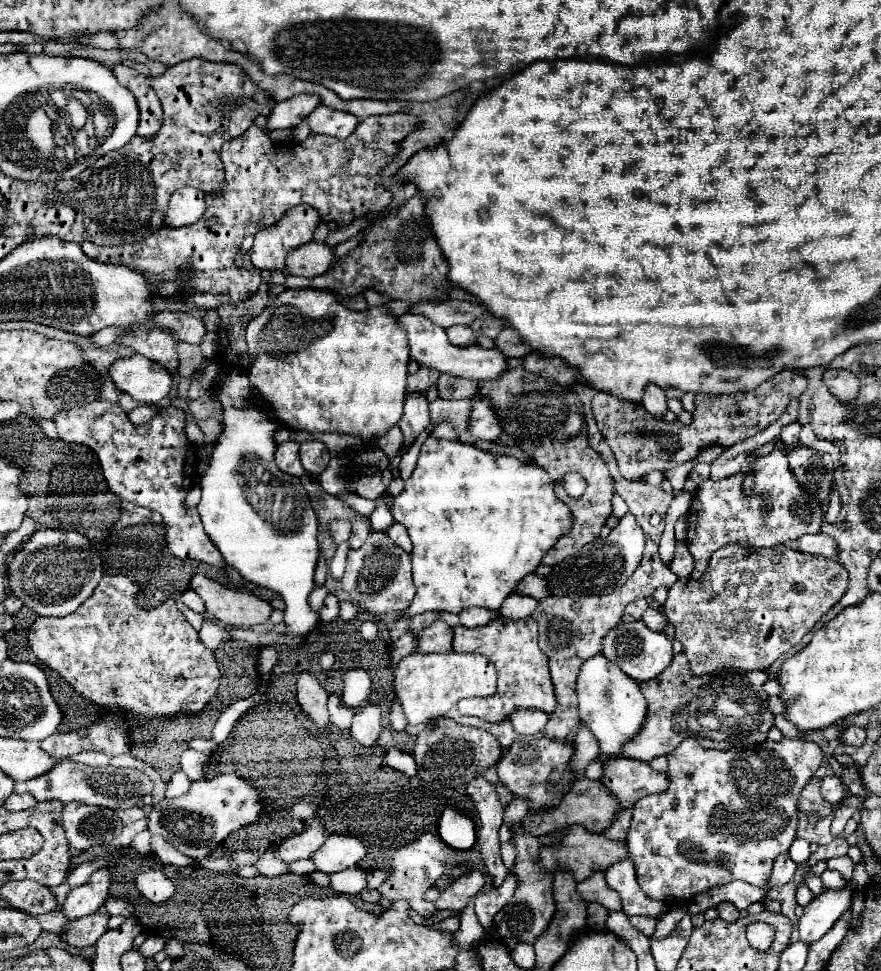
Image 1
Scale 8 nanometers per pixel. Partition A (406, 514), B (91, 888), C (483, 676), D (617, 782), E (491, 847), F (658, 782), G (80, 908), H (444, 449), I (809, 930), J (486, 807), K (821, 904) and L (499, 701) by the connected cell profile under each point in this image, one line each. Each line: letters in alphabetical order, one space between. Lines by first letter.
A H
B G
C
D F
E J
I K
L

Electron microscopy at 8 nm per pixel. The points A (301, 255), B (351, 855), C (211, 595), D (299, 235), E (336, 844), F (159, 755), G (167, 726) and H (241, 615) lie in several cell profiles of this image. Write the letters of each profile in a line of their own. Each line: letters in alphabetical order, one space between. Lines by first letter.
A
B E
C H
D
F G

